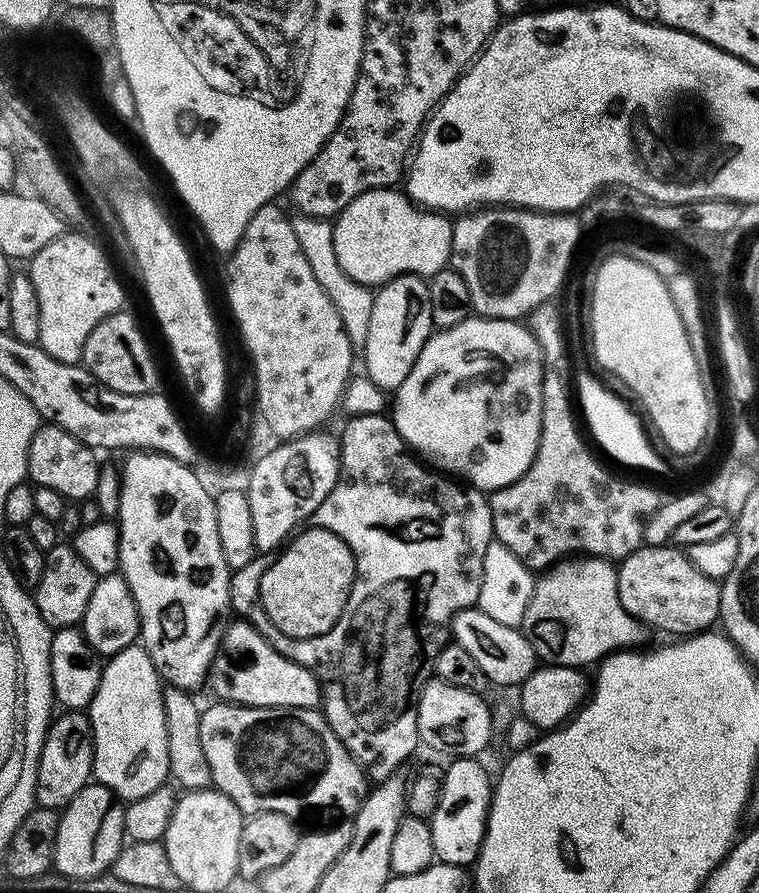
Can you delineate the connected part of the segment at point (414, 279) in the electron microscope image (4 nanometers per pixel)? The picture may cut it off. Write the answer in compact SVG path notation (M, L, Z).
M404 275L394 277L387 284L375 289L370 310L370 326L362 329L364 336L363 375L374 386L385 390L396 390L405 382L422 346L434 331L430 314L430 290L423 276Z

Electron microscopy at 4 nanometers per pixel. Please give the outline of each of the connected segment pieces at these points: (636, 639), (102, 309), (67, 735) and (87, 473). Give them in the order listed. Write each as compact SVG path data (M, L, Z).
M587 554L575 558L561 558L547 570L539 573L532 586L532 597L526 606L522 631L537 657L545 665L560 664L563 668L583 669L584 664L595 665L606 656L621 650L636 650L649 643L650 629L647 624L626 614L618 598L616 568L609 561Z
M76 231L57 236L50 246L42 246L42 250L38 250L26 268L34 282L38 311L42 314L39 345L58 362L80 364L84 359L84 347L86 338L90 338L90 330L125 307L124 288L112 273L103 250L92 238Z
M80 710L61 711L49 723L44 745L40 747L40 760L36 763L36 804L41 808L67 808L70 801L93 779L93 762L92 723L87 715Z
M44 422L30 440L27 479L36 488L50 486L50 490L58 490L58 494L62 494L65 501L87 500L95 497L102 469L102 464L96 461L96 456L97 453L78 438L74 438L74 434Z

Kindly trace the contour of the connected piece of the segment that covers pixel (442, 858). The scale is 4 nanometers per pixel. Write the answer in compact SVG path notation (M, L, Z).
M456 758L452 765L443 769L442 794L438 798L438 806L430 818L432 833L434 834L434 854L441 864L458 864L461 866L475 865L480 857L480 851L484 845L484 835L488 829L488 812L492 808L493 781L488 780L488 772L480 765L476 758Z

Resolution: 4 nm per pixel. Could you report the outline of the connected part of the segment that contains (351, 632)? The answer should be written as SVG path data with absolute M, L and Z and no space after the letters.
M362 414L353 415L352 420L344 428L344 433L339 433L340 442L340 476L336 480L334 490L326 494L326 498L320 503L320 508L310 517L311 523L318 528L332 528L340 536L340 540L352 548L352 586L348 592L348 598L344 602L344 608L340 610L338 618L330 622L330 626L322 632L310 634L306 642L294 642L290 638L278 638L270 630L266 632L266 624L262 622L262 614L258 610L256 602L256 592L258 592L258 578L262 578L266 564L263 559L257 558L250 562L250 566L235 569L235 580L232 585L232 599L230 608L239 619L248 621L255 626L258 634L278 650L286 658L298 662L306 670L310 670L316 675L320 682L320 698L322 701L322 711L330 730L346 746L346 750L360 763L364 770L365 777L372 782L383 782L397 775L401 771L400 767L412 756L412 751L418 748L420 744L420 735L418 734L418 702L426 682L433 679L434 658L444 645L449 643L450 628L453 616L456 613L473 607L479 601L480 591L482 590L482 574L484 573L484 563L486 562L486 550L494 542L492 535L492 511L488 505L488 496L478 488L473 488L464 482L457 482L431 467L425 466L418 459L417 453L408 447L408 443L403 440L402 434L398 432L395 422L384 414Z

